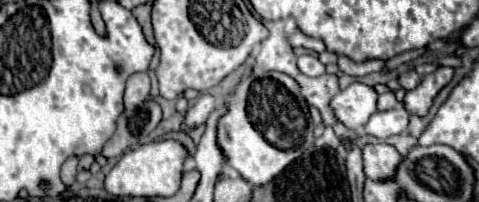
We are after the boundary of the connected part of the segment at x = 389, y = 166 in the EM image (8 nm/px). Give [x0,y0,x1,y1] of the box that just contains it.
[363,143,403,181]

